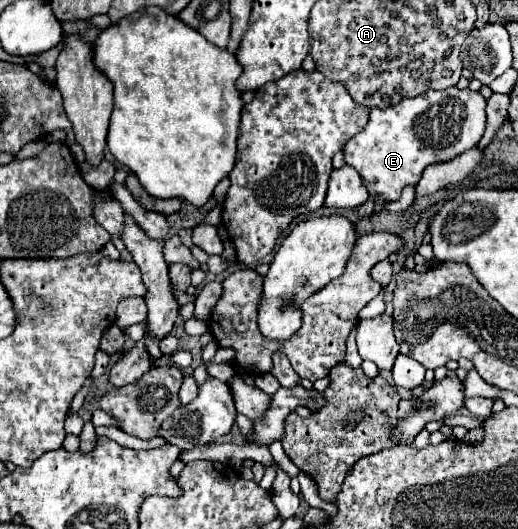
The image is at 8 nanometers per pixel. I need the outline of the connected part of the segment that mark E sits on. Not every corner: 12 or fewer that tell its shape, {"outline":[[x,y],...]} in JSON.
{"outline":[[456,86],[372,108],[344,146],[370,196],[474,148],[486,100]]}

